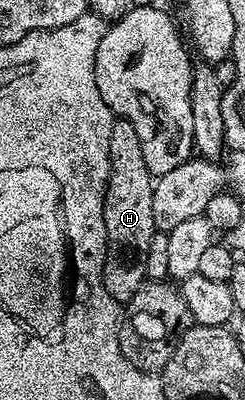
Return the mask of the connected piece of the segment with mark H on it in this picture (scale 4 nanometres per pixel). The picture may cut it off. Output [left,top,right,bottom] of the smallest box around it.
[103,119,157,306]

